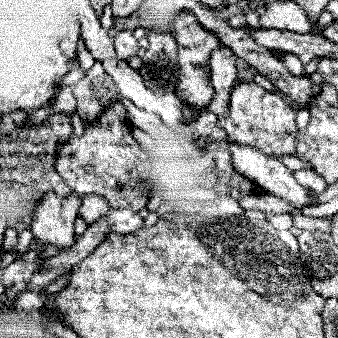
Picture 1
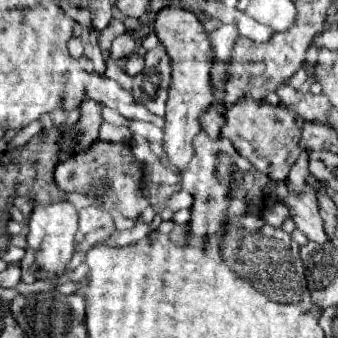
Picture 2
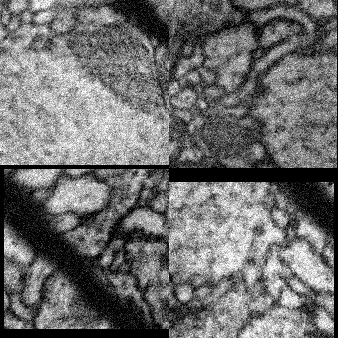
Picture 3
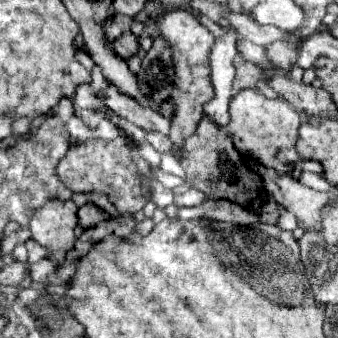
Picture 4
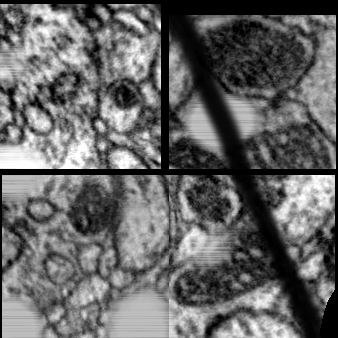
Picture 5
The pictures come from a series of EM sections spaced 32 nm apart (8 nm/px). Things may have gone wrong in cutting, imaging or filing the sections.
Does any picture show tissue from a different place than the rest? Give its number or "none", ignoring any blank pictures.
5

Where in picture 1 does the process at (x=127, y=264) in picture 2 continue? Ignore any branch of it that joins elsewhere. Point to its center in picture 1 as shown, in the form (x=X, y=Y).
(x=194, y=296)

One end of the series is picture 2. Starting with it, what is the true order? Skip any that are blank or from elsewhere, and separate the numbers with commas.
2, 3, 4, 1

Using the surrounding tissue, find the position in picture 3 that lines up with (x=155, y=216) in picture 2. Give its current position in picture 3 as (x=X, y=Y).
(x=10, y=21)

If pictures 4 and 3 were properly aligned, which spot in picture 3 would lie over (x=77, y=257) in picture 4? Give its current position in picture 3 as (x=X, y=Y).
(x=255, y=77)

